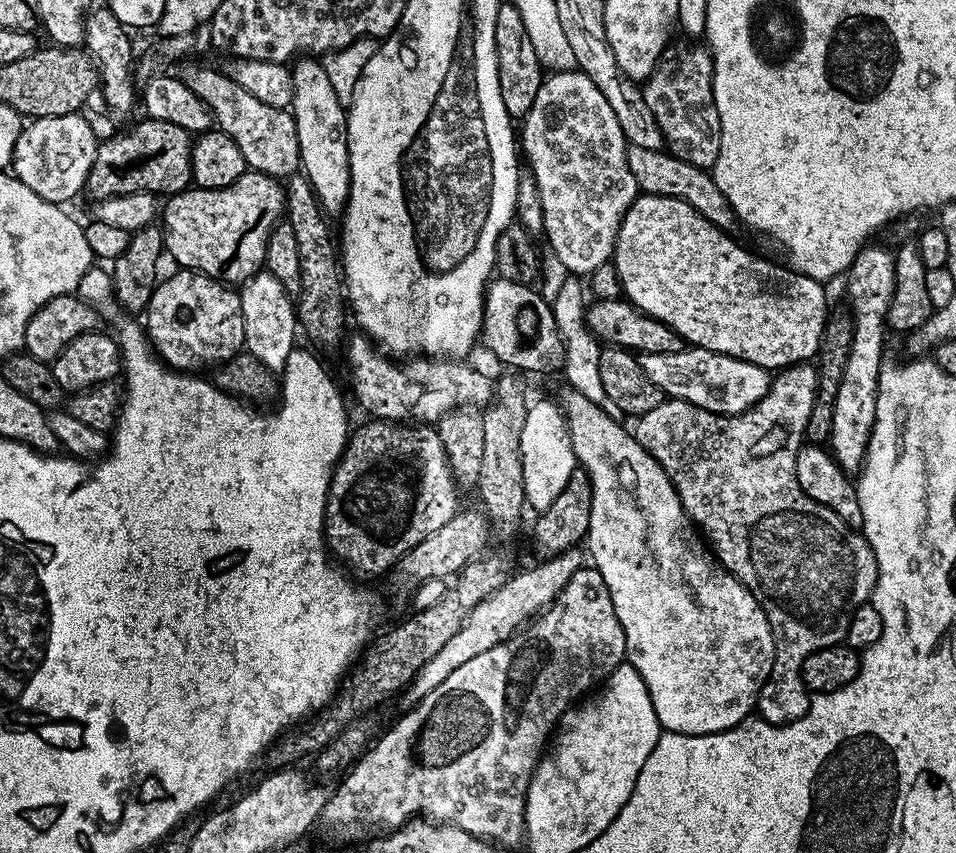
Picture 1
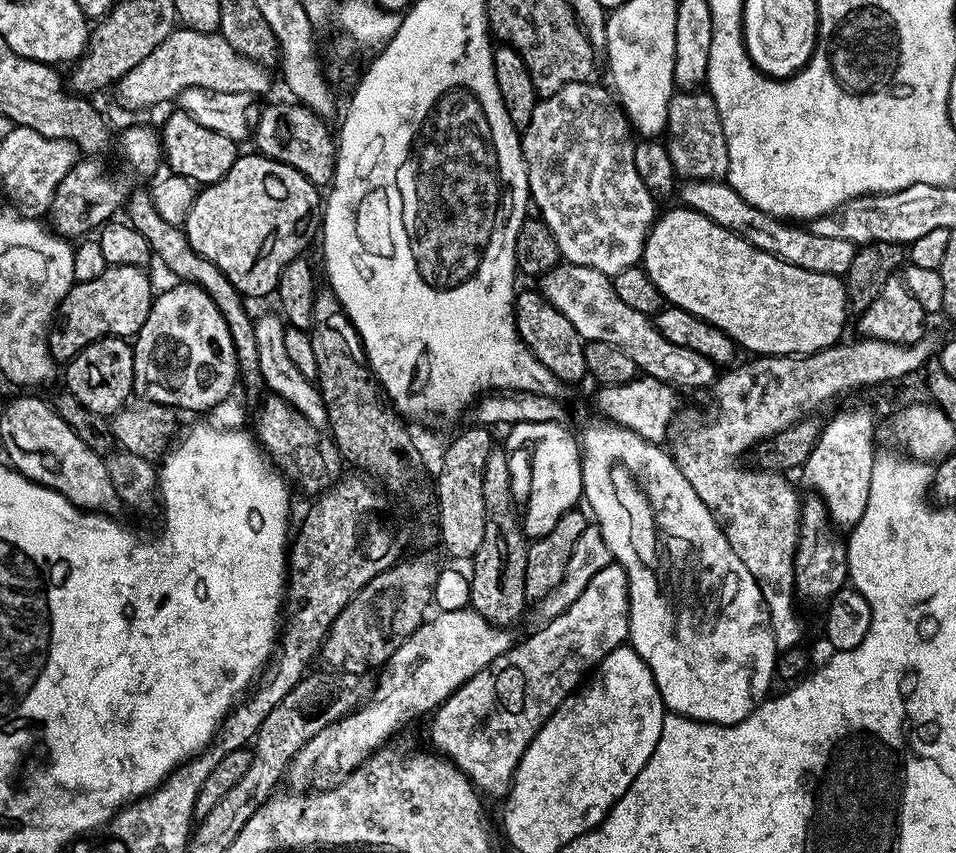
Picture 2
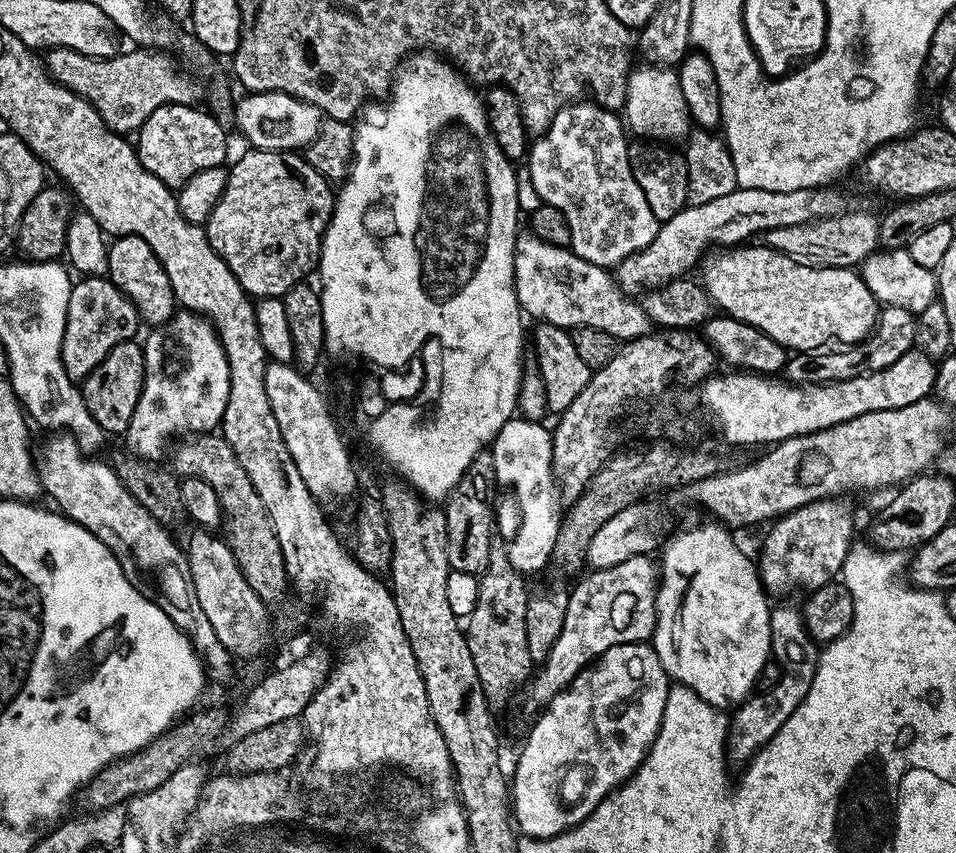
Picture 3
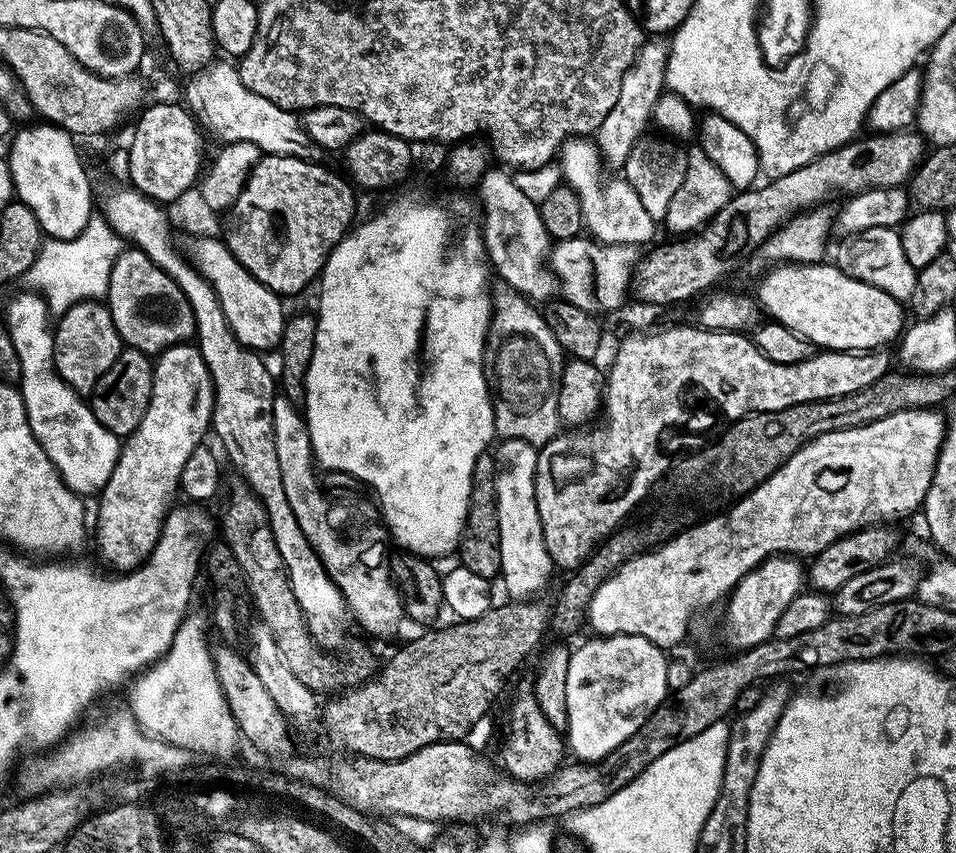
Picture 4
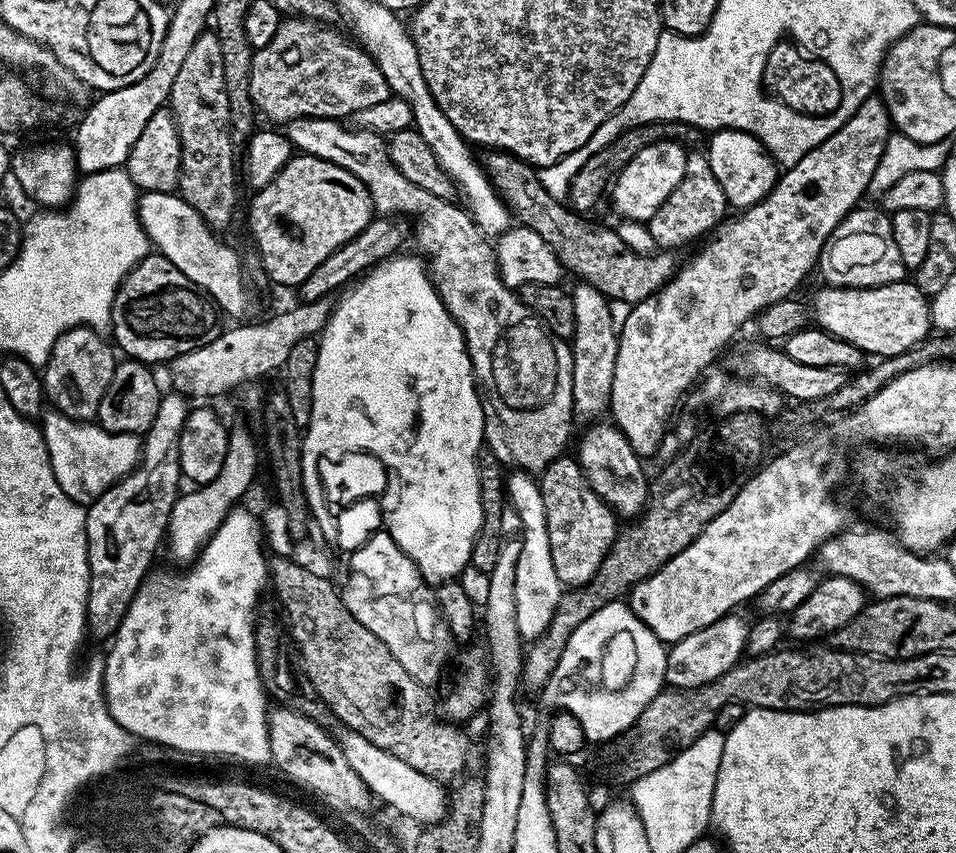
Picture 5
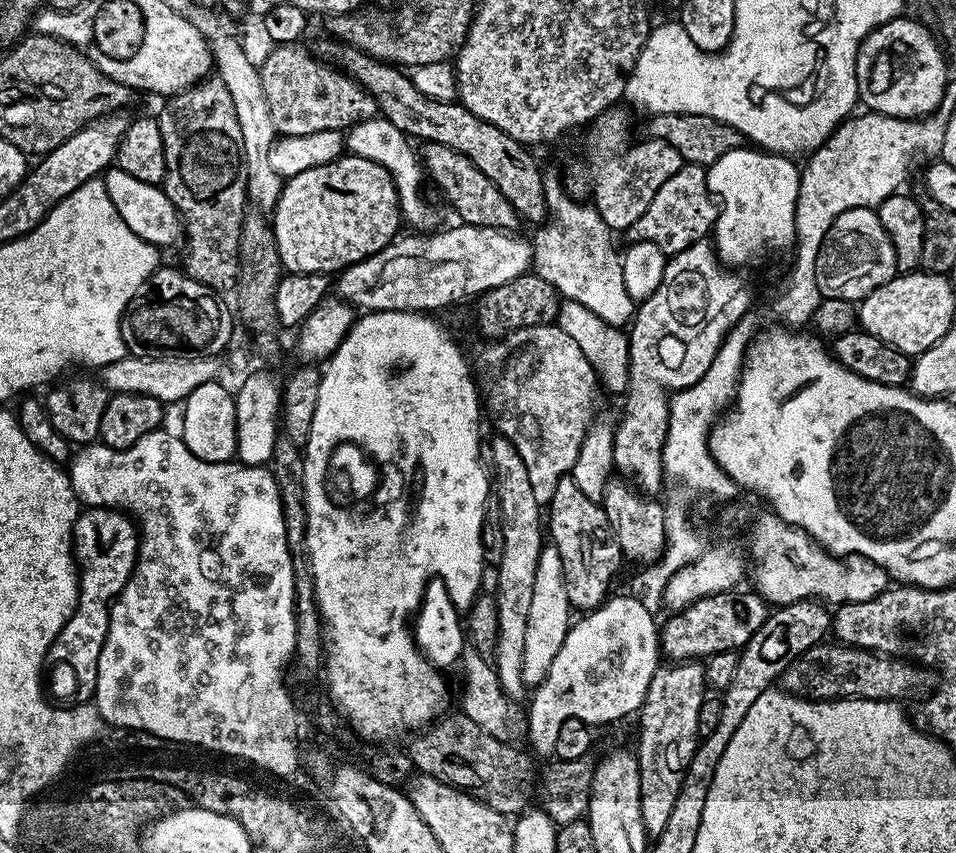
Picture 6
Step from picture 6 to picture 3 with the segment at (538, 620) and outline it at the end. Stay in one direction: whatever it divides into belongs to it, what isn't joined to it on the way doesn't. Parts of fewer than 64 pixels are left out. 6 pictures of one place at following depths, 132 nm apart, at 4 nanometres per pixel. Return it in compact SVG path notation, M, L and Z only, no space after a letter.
M510 419L502 430L498 430L490 445L496 483L500 486L509 484L516 491L516 504L520 507L520 525L506 547L510 562L522 574L540 572L549 567L562 517L562 500L556 478L552 475L552 432L544 426L534 420Z

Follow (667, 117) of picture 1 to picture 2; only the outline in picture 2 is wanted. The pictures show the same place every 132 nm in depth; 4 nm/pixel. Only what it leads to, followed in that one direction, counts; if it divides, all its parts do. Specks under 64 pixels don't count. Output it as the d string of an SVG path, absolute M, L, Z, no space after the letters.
M707 90L677 91L670 102L667 136L666 147L677 177L690 180L724 180L727 177L730 154L726 146L726 134L722 130L722 118L718 114L718 106L714 102L711 92Z

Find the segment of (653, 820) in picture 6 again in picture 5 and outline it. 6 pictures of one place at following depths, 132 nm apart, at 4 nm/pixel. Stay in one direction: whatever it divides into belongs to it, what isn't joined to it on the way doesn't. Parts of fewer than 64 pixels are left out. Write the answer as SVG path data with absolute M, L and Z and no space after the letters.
M729 614L702 630L694 630L694 634L686 634L686 638L682 638L667 649L668 661L664 678L671 687L701 688L722 678L726 670L740 663L748 646L750 624L736 615L740 614Z

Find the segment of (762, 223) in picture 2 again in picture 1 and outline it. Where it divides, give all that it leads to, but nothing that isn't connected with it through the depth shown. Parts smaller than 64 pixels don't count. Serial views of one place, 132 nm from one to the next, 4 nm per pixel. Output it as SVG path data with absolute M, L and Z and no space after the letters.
M631 146L628 150L628 165L630 174L634 174L636 187L641 193L649 196L665 196L678 198L686 202L698 214L702 214L716 228L732 230L737 227L736 211L726 202L726 196L714 182L711 171L690 166L690 162L682 162L682 158L672 155L664 148L646 150L646 146Z

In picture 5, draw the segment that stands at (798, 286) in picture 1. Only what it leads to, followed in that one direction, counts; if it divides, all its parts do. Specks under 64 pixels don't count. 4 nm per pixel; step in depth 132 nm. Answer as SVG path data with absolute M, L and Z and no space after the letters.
M901 282L899 284L883 284L877 288L833 288L821 287L821 292L810 303L810 312L815 323L830 334L850 342L861 348L869 357L883 358L897 356L910 350L915 344L921 344L929 339L933 331L929 297L915 282Z

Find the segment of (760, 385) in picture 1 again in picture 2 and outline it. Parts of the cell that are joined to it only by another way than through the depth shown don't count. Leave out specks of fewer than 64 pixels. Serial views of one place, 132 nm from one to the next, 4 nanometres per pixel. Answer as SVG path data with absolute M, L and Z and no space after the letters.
M561 262L551 268L545 276L539 277L538 288L545 299L550 301L578 330L578 334L586 342L601 340L618 346L630 358L634 358L637 369L643 375L653 376L664 383L683 388L711 389L718 379L718 365L710 362L710 358L702 358L702 354L694 354L694 350L686 350L682 346L674 346L674 342L666 342L656 329L655 323L631 306L626 306L618 294L614 294L612 277L594 270L590 266L578 266Z

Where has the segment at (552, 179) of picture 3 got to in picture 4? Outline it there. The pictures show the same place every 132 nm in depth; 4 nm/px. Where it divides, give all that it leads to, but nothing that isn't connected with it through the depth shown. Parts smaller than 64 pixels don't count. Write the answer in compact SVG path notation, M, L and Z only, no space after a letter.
M569 138L558 153L559 175L564 175L563 183L574 190L574 194L580 203L582 214L586 218L587 231L592 231L600 244L635 244L637 246L648 246L653 243L656 236L658 221L646 214L638 194L628 185L627 180L604 181L605 165L599 148L588 138Z

